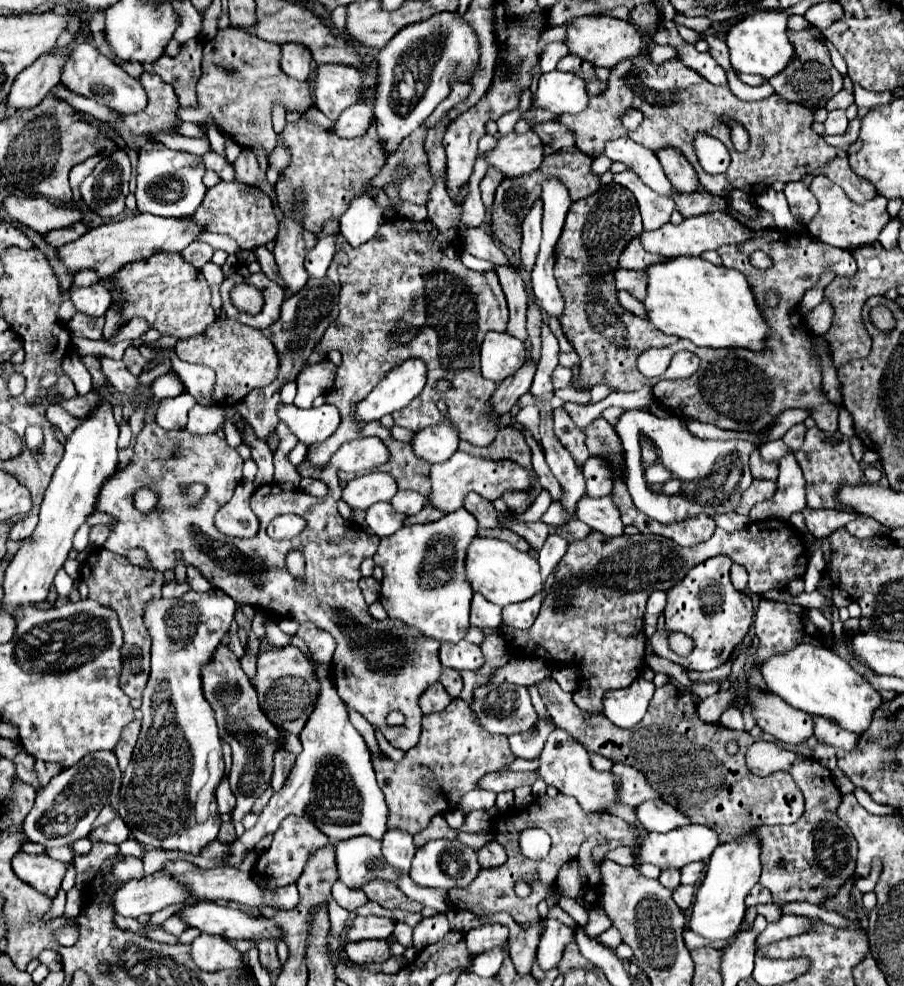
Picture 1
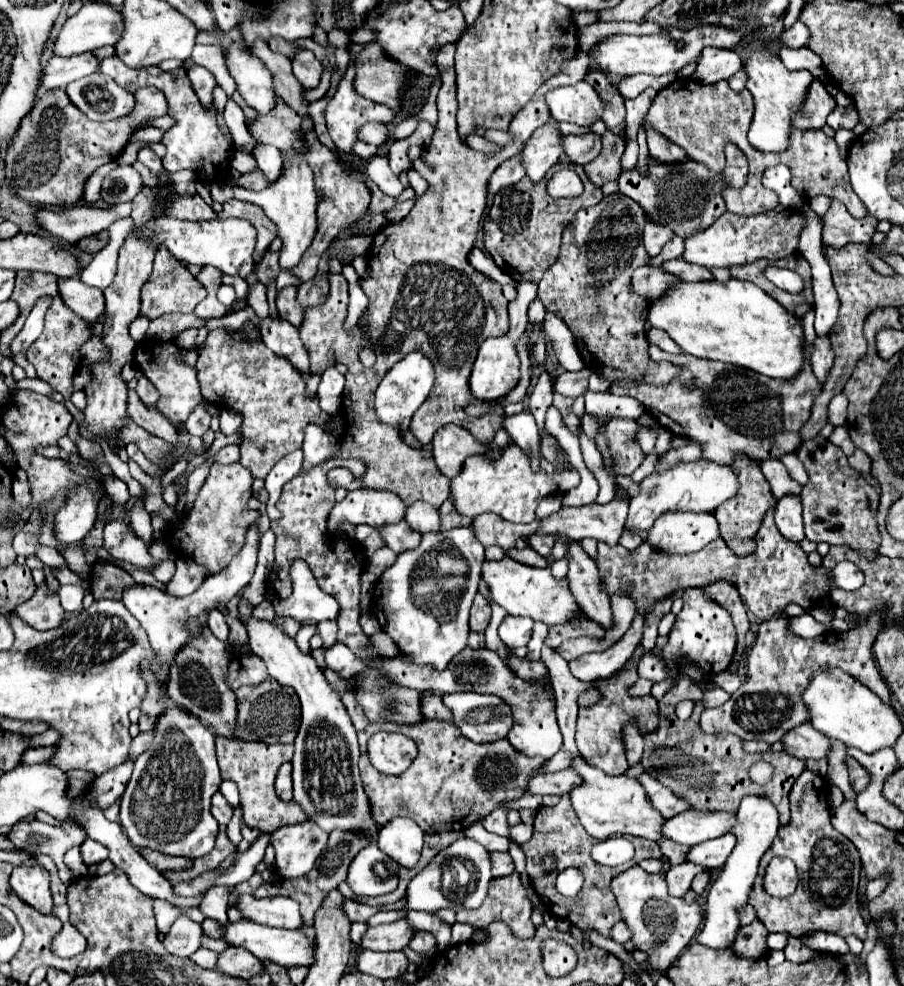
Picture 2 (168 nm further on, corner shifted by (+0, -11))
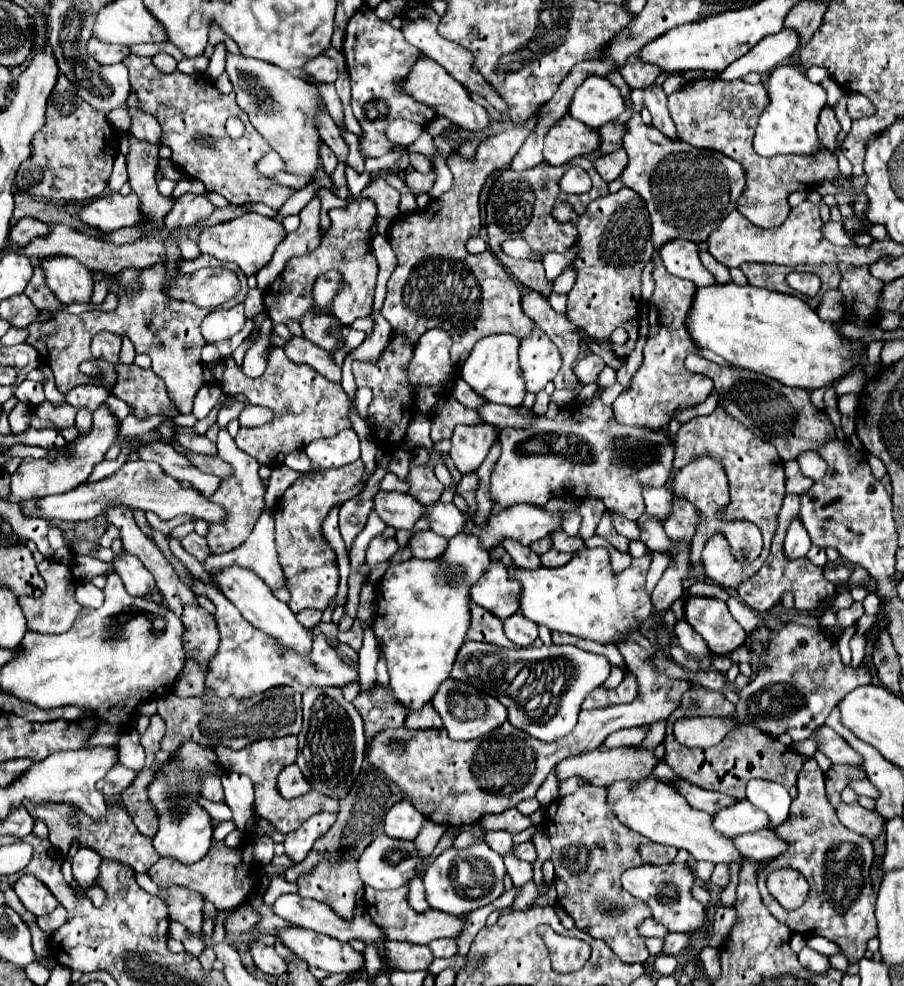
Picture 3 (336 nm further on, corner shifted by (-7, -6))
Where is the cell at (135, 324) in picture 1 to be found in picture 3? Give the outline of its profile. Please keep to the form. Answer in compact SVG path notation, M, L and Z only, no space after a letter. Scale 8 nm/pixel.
M313 182L305 188L296 191L280 208L279 214L275 220L282 223L285 217L289 215L298 215L300 210L314 197L315 189L315 182Z

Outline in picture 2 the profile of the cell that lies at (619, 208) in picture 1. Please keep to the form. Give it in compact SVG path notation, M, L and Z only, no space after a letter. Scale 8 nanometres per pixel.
M621 193L603 197L603 201L593 207L579 209L579 213L563 231L563 243L557 261L543 273L543 279L539 281L539 299L551 311L559 311L559 315L565 319L565 323L575 335L575 343L583 361L597 361L597 367L603 369L607 375L611 375L613 381L625 379L625 381L667 385L669 381L679 377L681 367L673 363L655 365L649 359L649 341L645 337L645 321L649 305L645 303L643 297L631 293L629 289L633 269L649 261L649 255L641 241L643 223L645 223L645 211L639 207L639 203Z

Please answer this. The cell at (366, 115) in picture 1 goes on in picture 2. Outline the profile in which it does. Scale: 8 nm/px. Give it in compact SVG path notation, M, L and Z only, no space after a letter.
M369 121L369 123L365 123L365 125L359 127L357 137L359 137L359 141L363 141L363 143L383 145L383 143L389 139L389 131L387 131L387 127L385 127L383 123Z

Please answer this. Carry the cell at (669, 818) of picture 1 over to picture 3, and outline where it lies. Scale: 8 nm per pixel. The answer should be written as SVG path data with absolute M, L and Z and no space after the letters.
M740 800L732 808L722 808L714 814L714 828L724 836L734 838L738 834L770 828L770 818L766 812L756 810L748 800Z

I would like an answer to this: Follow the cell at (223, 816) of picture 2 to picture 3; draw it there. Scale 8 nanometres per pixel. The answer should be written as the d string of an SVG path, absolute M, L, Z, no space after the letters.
M202 774L198 792L200 792L200 796L204 796L212 802L222 802L224 792L222 792L222 784L220 784L220 774Z

